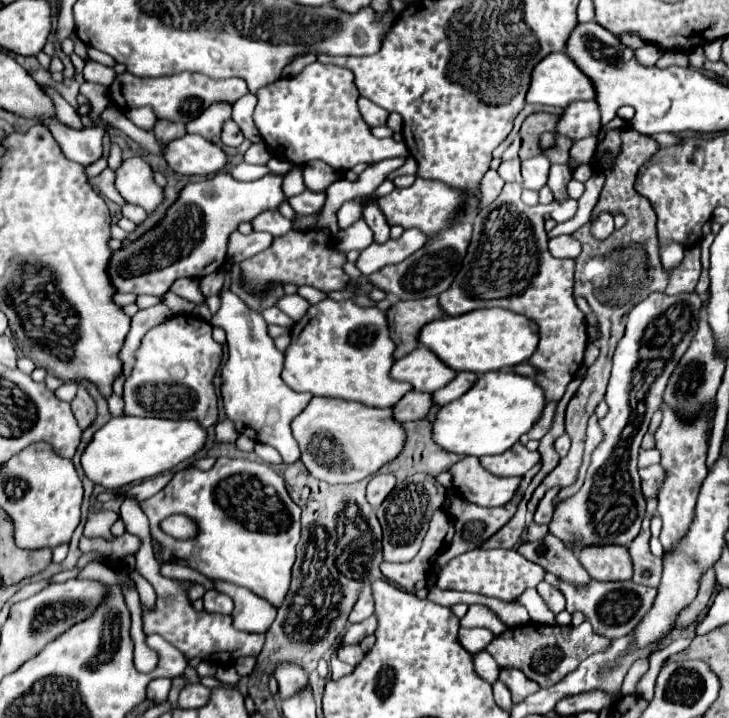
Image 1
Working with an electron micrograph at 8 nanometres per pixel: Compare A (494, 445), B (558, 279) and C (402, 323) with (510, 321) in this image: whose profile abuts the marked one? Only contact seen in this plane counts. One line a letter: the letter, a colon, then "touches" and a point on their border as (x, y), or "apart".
A: touches (495, 370)
B: touches (512, 311)
C: touches (427, 323)

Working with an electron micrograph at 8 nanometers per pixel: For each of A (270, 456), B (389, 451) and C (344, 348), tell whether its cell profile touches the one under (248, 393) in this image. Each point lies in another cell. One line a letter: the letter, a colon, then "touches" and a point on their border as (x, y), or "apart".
A: touches (274, 449)
B: touches (291, 429)
C: touches (286, 383)

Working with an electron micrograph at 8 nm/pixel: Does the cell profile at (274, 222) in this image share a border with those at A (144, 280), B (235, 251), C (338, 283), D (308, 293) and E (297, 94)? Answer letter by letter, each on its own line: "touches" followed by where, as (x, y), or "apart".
A: touches (260, 213)
B: touches (265, 232)
C: touches (284, 234)
D: apart
E: apart

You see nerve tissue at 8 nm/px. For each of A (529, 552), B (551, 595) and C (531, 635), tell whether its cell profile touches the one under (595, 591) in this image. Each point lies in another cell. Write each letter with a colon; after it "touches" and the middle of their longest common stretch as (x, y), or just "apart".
A: touches (567, 580)
B: touches (558, 589)
C: touches (598, 632)

